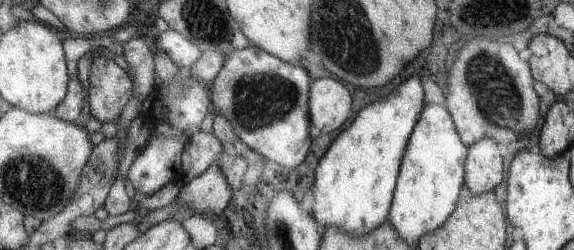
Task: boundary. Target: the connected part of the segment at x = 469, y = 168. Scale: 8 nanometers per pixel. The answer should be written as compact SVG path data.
M481 138L468 147L464 164L464 187L474 195L492 190L504 178L504 160L494 139Z

